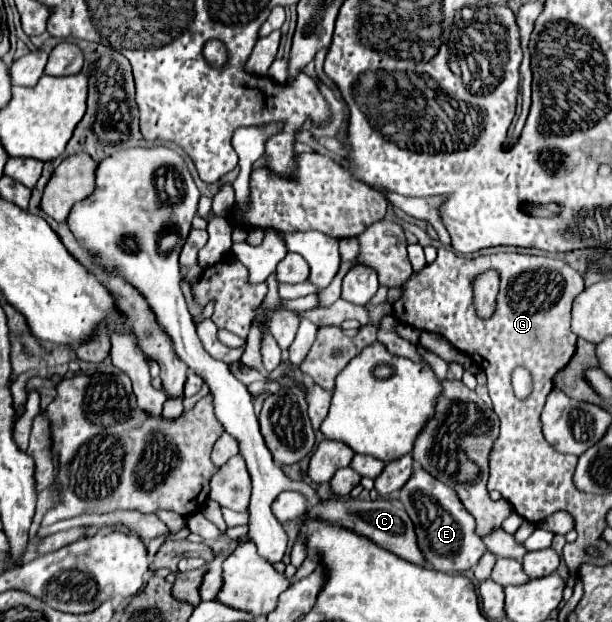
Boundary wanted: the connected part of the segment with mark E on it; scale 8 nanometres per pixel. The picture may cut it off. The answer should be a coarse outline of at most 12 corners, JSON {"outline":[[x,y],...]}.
{"outline":[[422,467],[400,489],[436,571],[468,571],[486,545],[460,497]]}

